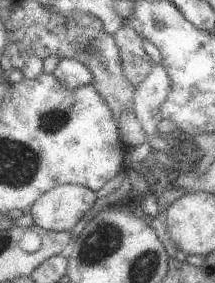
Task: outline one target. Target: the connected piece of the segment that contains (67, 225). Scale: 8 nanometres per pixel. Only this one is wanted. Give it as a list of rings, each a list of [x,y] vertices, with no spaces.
[[[61,184],[38,196],[28,208],[32,225],[47,231],[68,231],[94,204],[95,191],[77,184]]]

